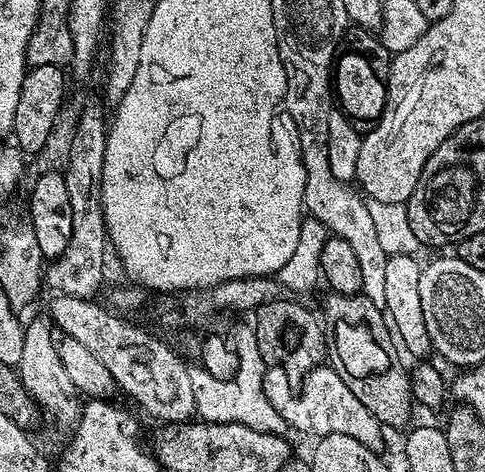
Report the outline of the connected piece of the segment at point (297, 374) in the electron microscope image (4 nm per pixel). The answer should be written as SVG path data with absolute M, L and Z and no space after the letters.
M284 297L256 308L253 311L253 326L257 333L257 349L261 349L264 364L280 363L284 373L295 385L299 385L314 367L320 366L328 358L329 344L324 324L317 318L316 312L314 315L306 311L290 298Z

